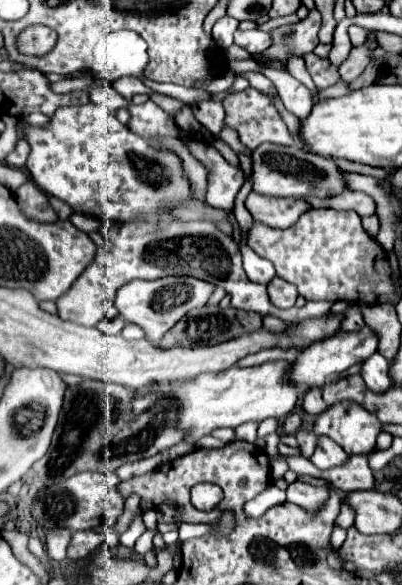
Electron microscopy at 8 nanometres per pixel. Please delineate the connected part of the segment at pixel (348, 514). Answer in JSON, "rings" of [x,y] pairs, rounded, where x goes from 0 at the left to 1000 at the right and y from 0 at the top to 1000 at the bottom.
{"rings":[[[853,856],[853,860],[848,860],[848,877],[838,880],[833,894],[848,897],[853,904],[863,904],[863,901],[878,897],[878,891],[883,891],[883,874],[878,874],[878,867],[873,867],[863,856]]]}

